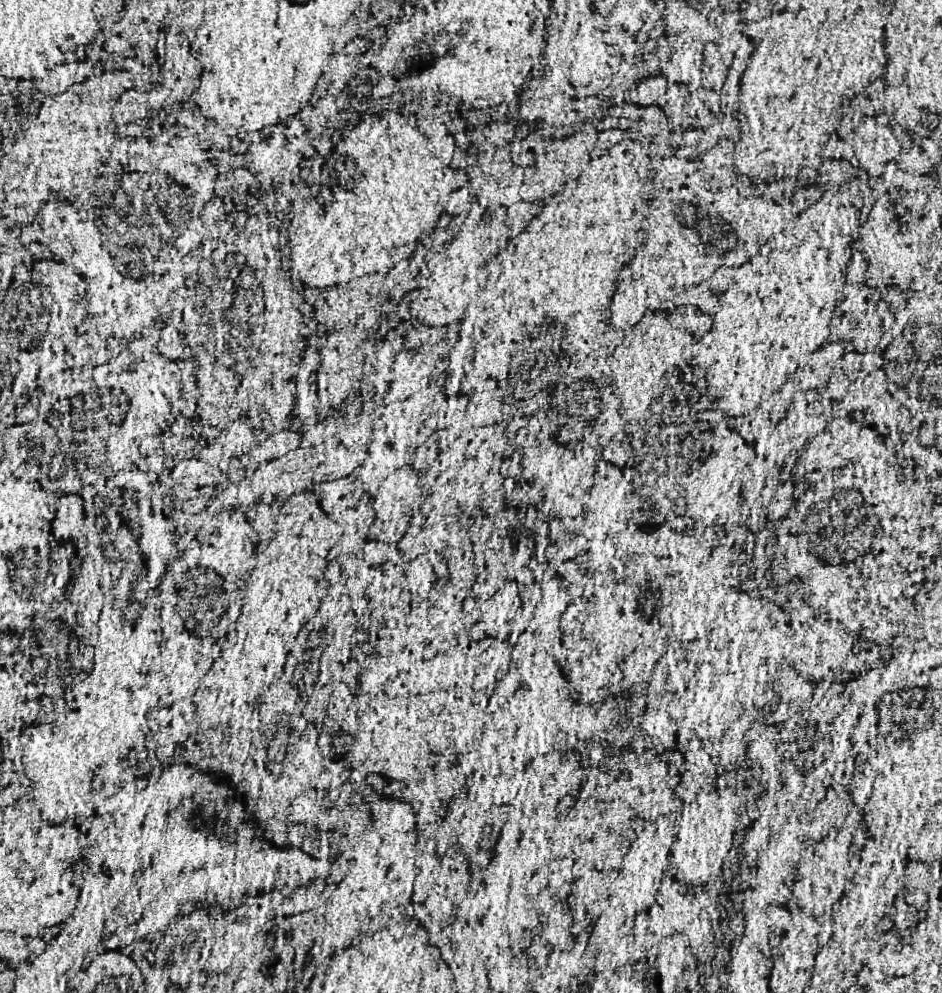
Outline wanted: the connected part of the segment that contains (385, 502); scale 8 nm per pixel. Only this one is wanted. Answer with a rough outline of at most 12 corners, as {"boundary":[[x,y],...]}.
{"boundary":[[394,470],[372,496],[370,540],[396,546],[422,504],[422,480]]}

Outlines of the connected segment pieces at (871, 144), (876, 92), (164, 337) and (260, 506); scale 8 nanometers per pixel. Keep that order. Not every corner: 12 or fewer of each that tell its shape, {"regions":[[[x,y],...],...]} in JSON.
{"regions":[[[860,118],[846,142],[872,182],[898,156],[886,126]],[[882,78],[874,80],[866,88],[868,100],[880,100],[886,84]],[[174,328],[160,334],[160,352],[180,362],[182,344]],[[254,502],[246,510],[250,526],[268,538],[274,514],[264,502]]]}

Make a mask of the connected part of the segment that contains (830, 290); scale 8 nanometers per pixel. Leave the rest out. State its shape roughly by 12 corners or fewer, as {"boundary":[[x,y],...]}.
{"boundary":[[834,184],[754,248],[694,346],[742,416],[826,342],[862,218]]}

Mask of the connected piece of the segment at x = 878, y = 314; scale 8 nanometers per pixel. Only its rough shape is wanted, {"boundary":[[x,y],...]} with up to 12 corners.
{"boundary":[[880,302],[856,328],[854,350],[874,352],[892,312]]}

